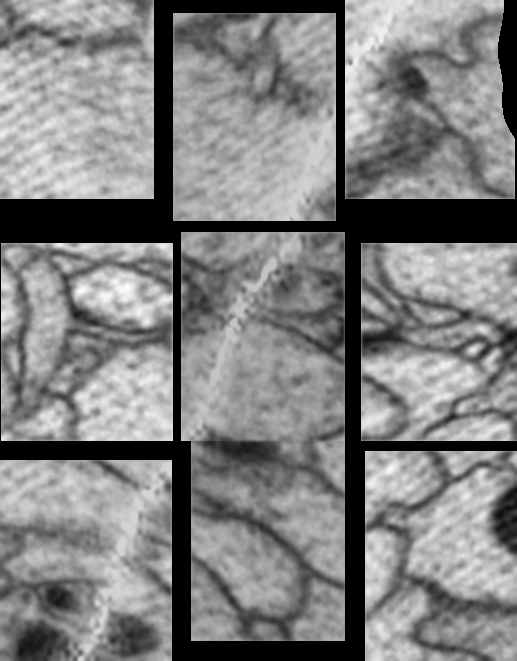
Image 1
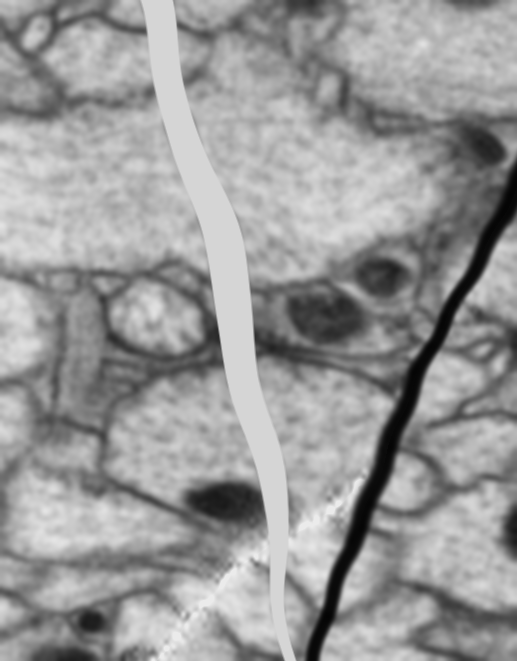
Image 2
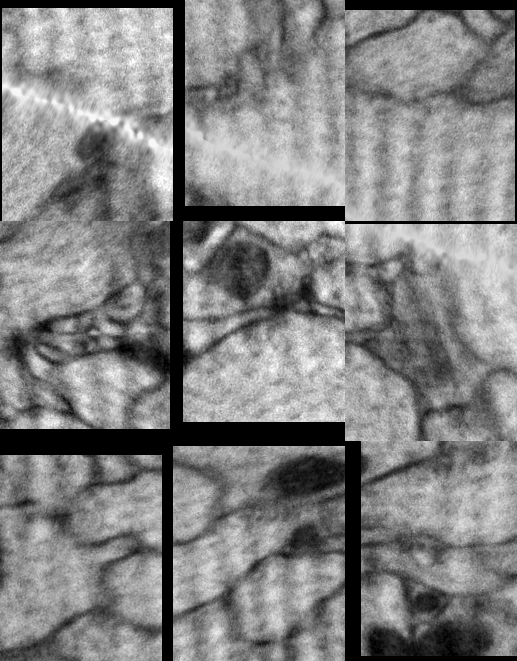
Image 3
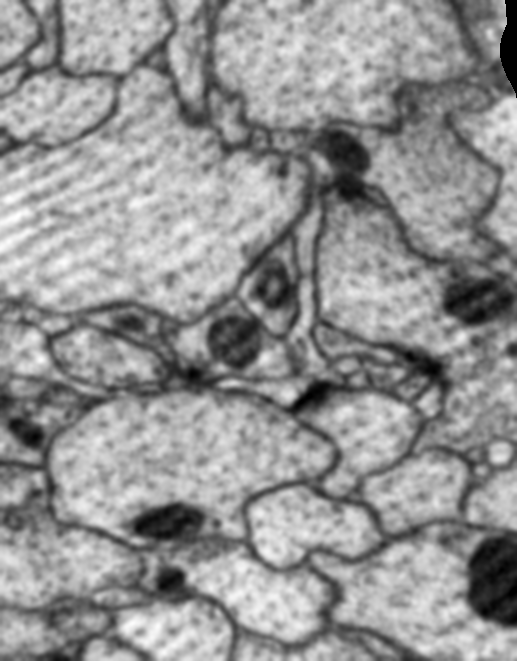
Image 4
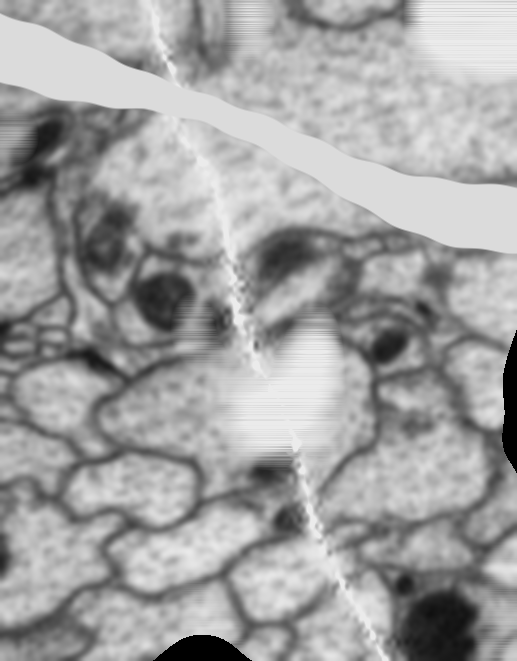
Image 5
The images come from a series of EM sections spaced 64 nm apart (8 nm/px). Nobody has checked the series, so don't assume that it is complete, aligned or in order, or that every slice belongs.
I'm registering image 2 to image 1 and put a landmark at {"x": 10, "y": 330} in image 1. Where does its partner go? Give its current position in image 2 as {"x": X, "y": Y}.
{"x": 45, "y": 361}

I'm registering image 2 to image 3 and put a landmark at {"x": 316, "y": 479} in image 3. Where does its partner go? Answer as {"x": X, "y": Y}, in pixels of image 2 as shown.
{"x": 213, "y": 505}

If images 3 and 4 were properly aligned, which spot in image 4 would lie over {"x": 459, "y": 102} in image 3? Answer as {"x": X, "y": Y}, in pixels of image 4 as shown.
{"x": 14, "y": 154}

